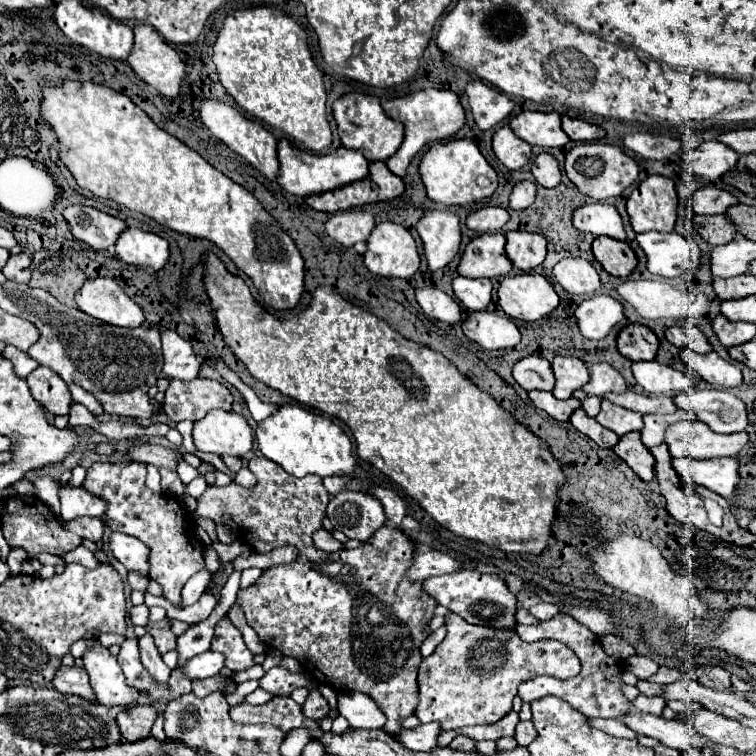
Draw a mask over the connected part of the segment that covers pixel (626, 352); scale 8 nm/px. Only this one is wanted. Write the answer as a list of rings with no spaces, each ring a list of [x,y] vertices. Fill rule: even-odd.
[[[629,324],[619,332],[617,348],[625,358],[629,358],[633,362],[655,360],[659,340],[651,328],[643,326],[643,324]]]

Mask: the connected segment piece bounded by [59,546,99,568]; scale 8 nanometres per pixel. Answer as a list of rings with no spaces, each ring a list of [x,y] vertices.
[[[77,546],[75,550],[71,550],[71,552],[67,552],[67,554],[61,554],[59,558],[61,558],[65,564],[75,562],[75,564],[81,564],[81,566],[87,566],[87,568],[95,568],[95,566],[99,564],[99,560],[93,556],[93,552],[87,550],[85,546]]]

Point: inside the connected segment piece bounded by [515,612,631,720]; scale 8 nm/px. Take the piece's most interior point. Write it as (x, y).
(596, 691)

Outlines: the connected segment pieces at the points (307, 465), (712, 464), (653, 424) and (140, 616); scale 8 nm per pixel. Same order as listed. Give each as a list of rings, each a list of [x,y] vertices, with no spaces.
[[[283,404],[275,414],[261,420],[255,430],[259,450],[265,458],[277,462],[291,476],[317,474],[321,478],[339,472],[353,472],[355,458],[351,454],[349,436],[327,416],[305,410],[299,404]]]
[[[737,458],[715,460],[673,460],[675,470],[681,476],[689,476],[695,484],[717,492],[723,498],[731,498],[735,486],[741,480]]]
[[[677,410],[675,414],[647,414],[647,416],[643,416],[645,426],[641,430],[641,442],[647,448],[663,444],[663,436],[665,436],[667,426],[671,426],[683,418],[687,418],[685,410]]]
[[[145,604],[133,606],[131,612],[129,612],[129,618],[135,626],[147,626],[149,624],[149,608]]]

